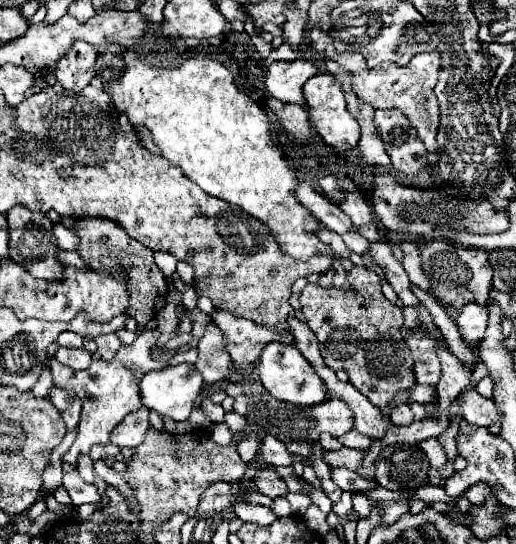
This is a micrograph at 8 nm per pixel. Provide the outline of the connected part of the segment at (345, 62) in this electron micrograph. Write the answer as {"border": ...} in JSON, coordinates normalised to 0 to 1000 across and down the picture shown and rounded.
{"border":[[[609,51],[601,59],[605,81],[601,88],[620,99],[624,107],[636,107],[651,114],[659,125],[667,125],[678,143],[682,143],[682,169],[702,184],[705,191],[717,191],[725,202],[767,202],[783,210],[795,228],[806,235],[810,254],[822,261],[829,279],[849,279],[845,268],[845,235],[849,235],[849,184],[841,176],[841,158],[849,151],[849,125],[853,125],[853,99],[849,96],[829,96],[829,99],[810,99],[795,110],[791,121],[767,121],[767,118],[736,118],[725,125],[709,121],[705,103],[694,96],[651,96],[643,85],[643,66],[624,59],[620,51]]]}

